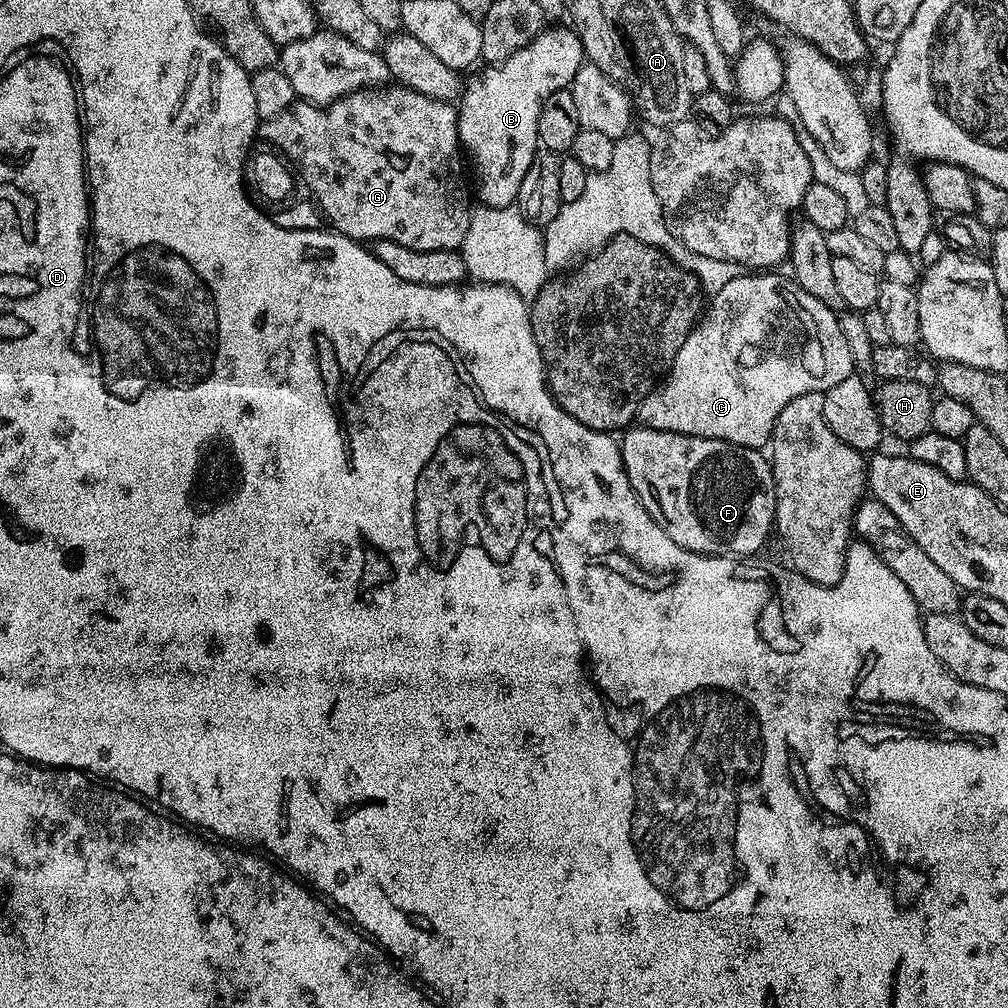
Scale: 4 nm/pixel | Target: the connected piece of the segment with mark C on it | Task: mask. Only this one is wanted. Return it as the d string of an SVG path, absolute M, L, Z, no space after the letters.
M760 270L755 274L742 274L734 278L734 282L726 282L722 290L711 293L709 302L703 309L698 323L692 329L692 333L682 342L682 350L672 359L672 367L668 369L663 377L662 383L652 389L652 393L640 404L638 420L645 428L654 430L666 430L667 432L681 432L687 436L701 436L704 440L725 440L731 444L737 444L743 448L763 449L769 443L772 427L776 424L778 414L782 414L784 407L794 398L798 398L807 392L826 393L830 386L838 386L842 378L850 375L850 361L848 358L848 347L840 336L839 327L834 326L833 309L827 308L814 294L806 294L802 286L798 286L795 280L787 275L775 276L772 270Z

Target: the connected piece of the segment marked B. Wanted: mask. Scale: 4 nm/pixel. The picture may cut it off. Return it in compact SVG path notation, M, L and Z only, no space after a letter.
M545 27L539 32L527 48L510 54L501 64L484 66L473 80L464 85L464 91L458 101L458 119L460 122L460 142L465 153L472 155L476 163L476 180L480 183L480 200L483 206L495 208L511 208L516 204L518 190L522 186L522 178L526 178L526 170L530 170L530 162L534 162L534 154L538 150L538 113L542 111L542 102L550 98L558 90L571 85L574 74L578 74L580 65L585 63L582 42L576 37L571 27Z

